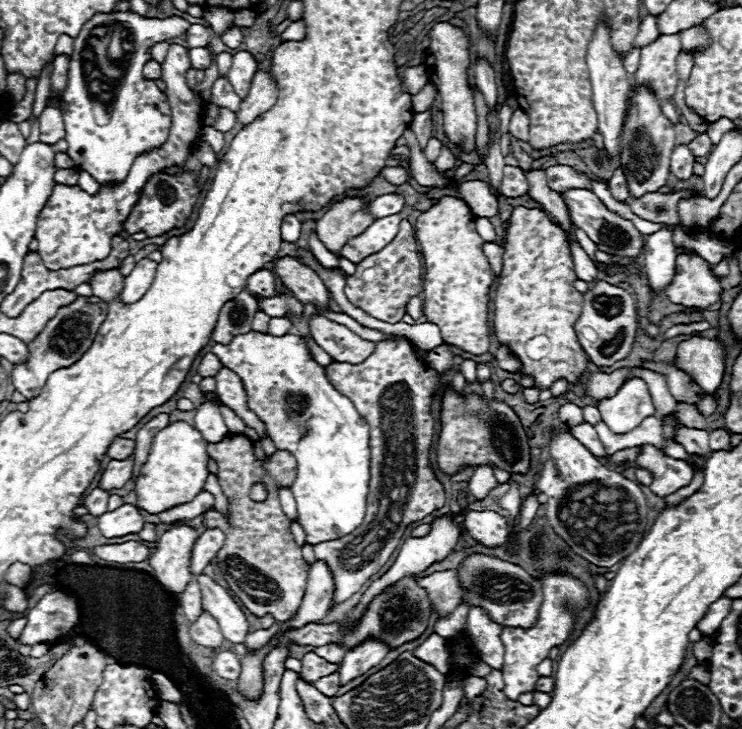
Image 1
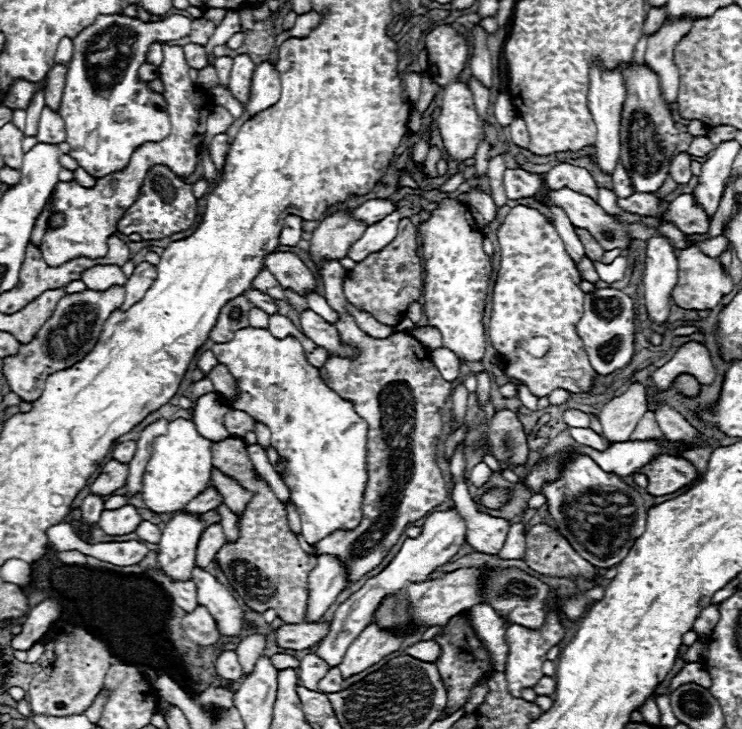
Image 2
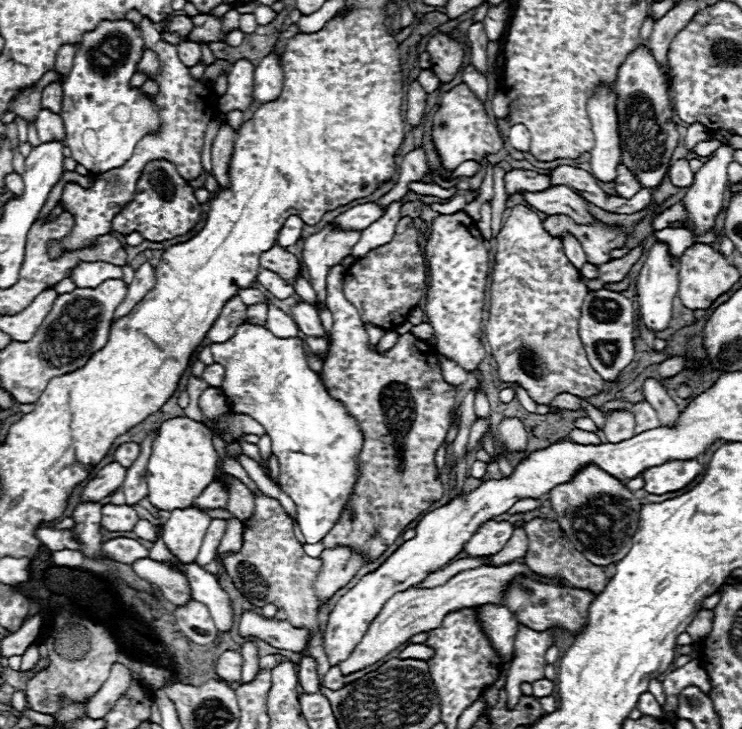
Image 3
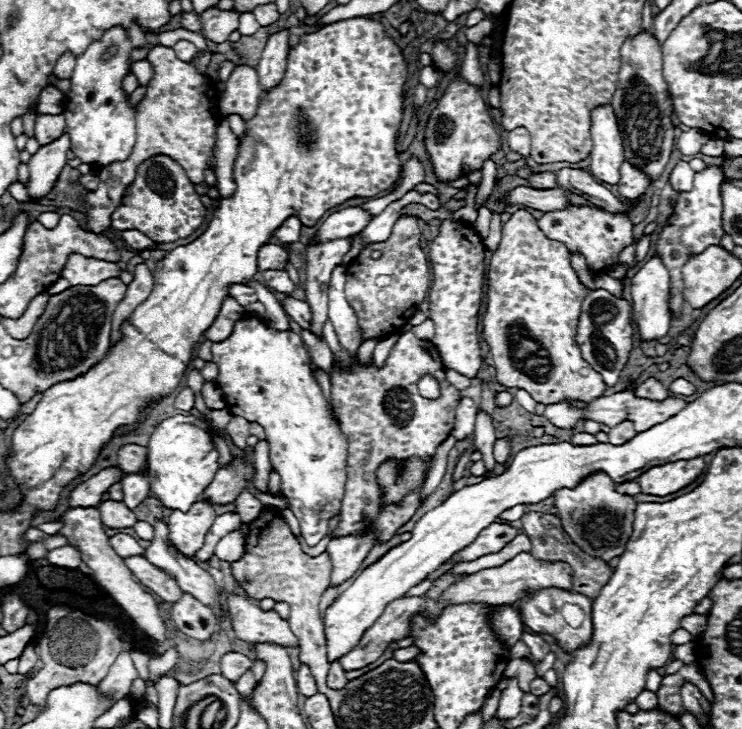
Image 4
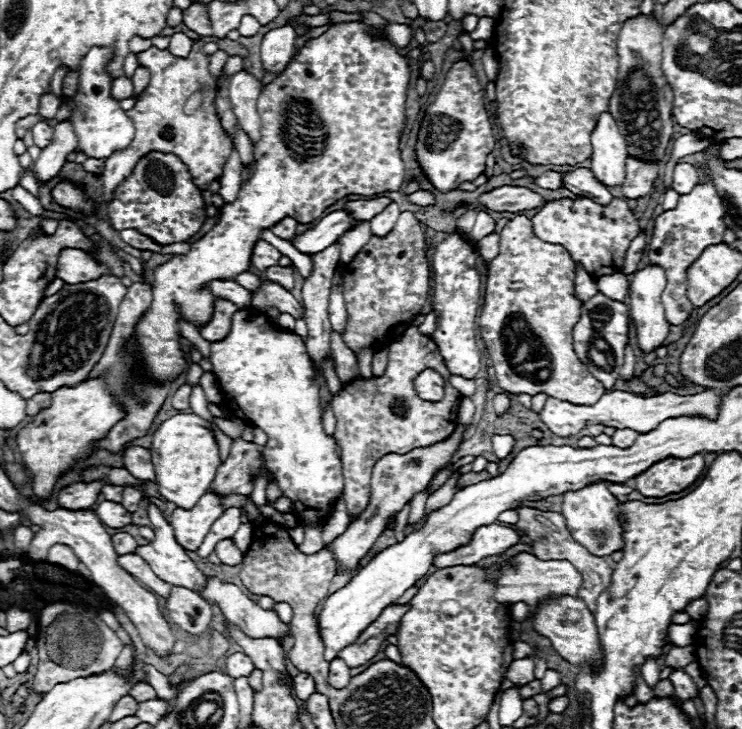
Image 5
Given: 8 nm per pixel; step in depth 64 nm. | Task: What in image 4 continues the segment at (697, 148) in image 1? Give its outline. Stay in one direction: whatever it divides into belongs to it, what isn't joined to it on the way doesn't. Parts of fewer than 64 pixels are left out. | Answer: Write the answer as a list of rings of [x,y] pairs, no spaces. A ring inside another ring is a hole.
[[[720,138],[710,140],[710,142],[706,142],[706,144],[702,146],[700,152],[706,154],[706,156],[722,156],[722,152],[724,152],[724,140],[720,140]]]

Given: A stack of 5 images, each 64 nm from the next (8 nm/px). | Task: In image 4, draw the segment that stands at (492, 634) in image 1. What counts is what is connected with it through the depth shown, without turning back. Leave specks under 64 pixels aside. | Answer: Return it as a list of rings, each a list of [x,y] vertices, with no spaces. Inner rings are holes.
[[[512,606],[496,608],[496,612],[492,616],[492,624],[494,624],[494,630],[496,630],[498,638],[502,642],[506,642],[508,646],[514,646],[522,636],[522,626],[524,624],[522,624],[520,614]]]

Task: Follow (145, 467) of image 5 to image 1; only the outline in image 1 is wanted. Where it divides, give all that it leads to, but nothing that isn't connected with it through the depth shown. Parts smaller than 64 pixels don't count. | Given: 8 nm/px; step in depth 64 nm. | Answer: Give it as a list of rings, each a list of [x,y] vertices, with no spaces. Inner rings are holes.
[[[116,438],[108,448],[108,456],[112,460],[126,460],[132,452],[134,452],[134,440],[124,440],[124,438]]]

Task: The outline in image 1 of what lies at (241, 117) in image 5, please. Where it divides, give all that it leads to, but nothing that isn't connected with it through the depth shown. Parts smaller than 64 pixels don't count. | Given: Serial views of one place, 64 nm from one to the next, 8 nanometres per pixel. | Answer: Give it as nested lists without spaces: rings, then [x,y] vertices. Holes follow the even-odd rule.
[[[236,52],[232,56],[232,68],[228,72],[228,82],[232,84],[234,92],[244,98],[248,94],[250,82],[258,70],[258,62],[250,52]]]

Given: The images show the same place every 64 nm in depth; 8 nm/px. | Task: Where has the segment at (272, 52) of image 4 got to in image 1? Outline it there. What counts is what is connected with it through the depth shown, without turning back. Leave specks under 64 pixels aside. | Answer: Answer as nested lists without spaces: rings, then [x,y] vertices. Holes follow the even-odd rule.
[[[258,70],[252,80],[248,96],[240,104],[240,112],[236,114],[236,118],[242,124],[250,124],[262,112],[272,108],[276,104],[276,100],[278,100],[278,88],[276,88],[272,74],[266,70]]]

